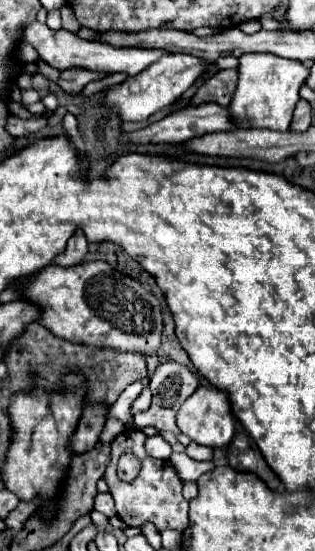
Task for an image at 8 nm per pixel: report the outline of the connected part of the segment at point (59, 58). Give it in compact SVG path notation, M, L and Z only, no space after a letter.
M35 21L31 23L31 27L27 27L27 31L23 33L23 41L31 43L39 57L49 63L51 67L65 71L65 69L89 69L89 71L99 71L99 73L125 73L125 75L137 75L141 73L145 67L149 67L151 63L155 63L157 59L161 59L163 55L167 55L167 51L161 49L141 49L141 47L113 47L109 43L101 43L101 41L85 41L79 39L75 33L59 29L59 31L51 31L47 25Z

